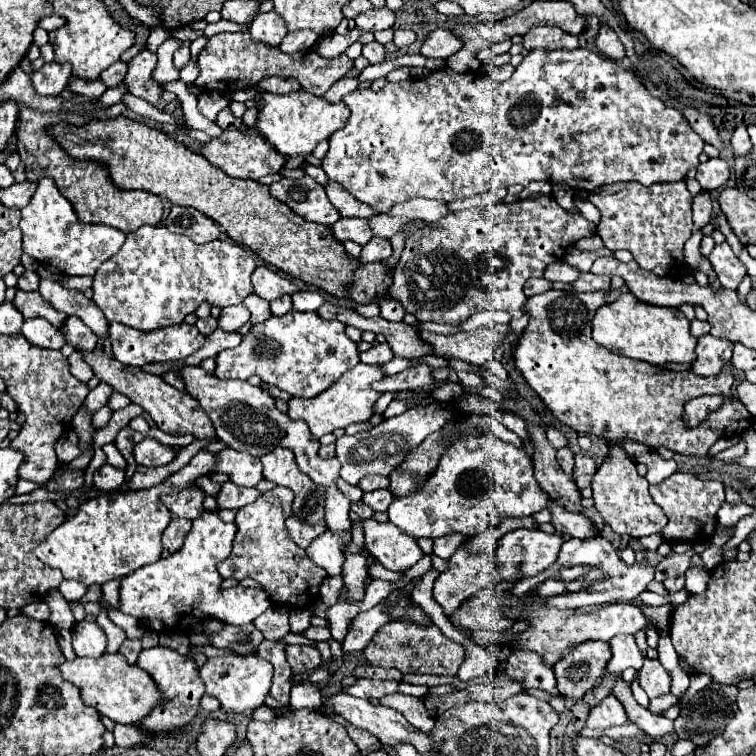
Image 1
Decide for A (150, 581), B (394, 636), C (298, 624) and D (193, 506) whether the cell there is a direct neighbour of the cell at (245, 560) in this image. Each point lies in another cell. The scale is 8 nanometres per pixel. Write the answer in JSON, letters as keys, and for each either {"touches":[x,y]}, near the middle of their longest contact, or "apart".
{"A":{"touches":[229,552]},"B":"apart","C":{"touches":[298,607]},"D":"apart"}

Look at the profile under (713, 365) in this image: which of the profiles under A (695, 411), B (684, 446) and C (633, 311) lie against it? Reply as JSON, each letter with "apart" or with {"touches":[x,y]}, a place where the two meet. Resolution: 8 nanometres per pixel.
{"A":"apart","B":{"touches":[704,375]},"C":{"touches":[695,352]}}

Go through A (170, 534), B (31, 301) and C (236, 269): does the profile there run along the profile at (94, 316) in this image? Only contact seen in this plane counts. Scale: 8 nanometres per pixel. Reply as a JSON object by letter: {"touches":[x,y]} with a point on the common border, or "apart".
{"A":"apart","B":{"touches":[51,304]},"C":{"touches":[101,311]}}

